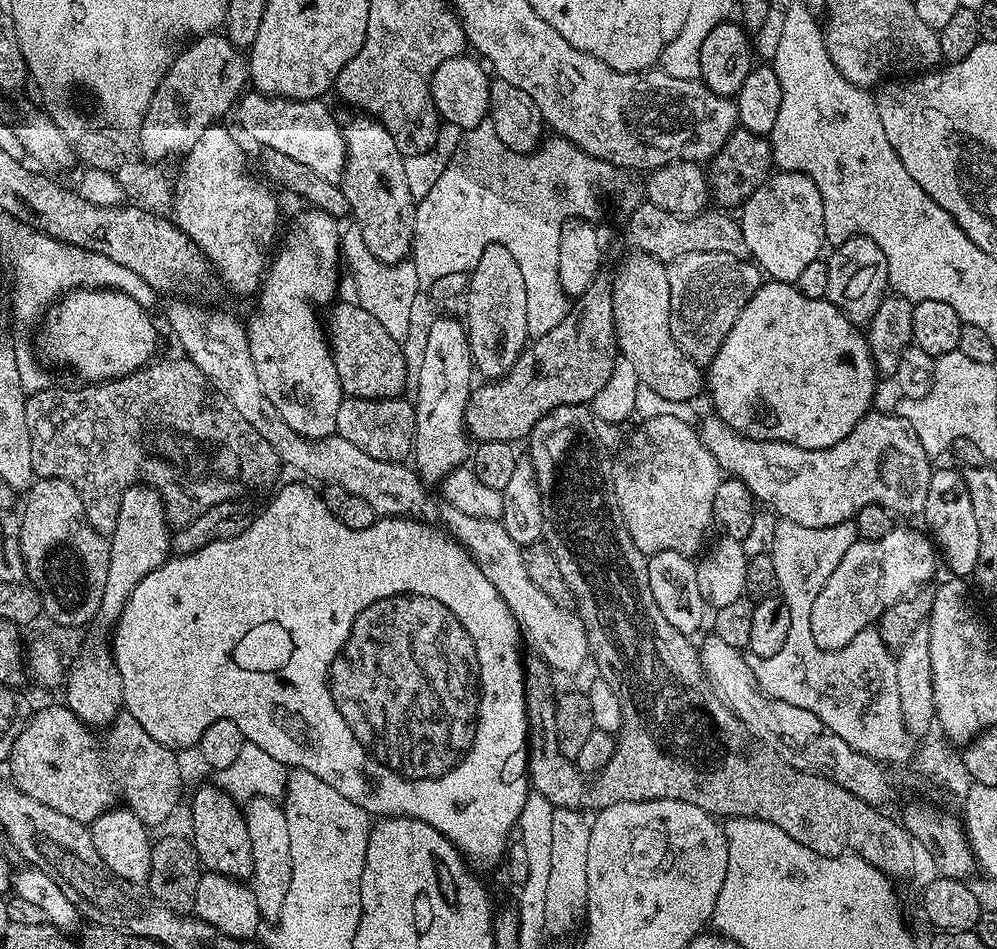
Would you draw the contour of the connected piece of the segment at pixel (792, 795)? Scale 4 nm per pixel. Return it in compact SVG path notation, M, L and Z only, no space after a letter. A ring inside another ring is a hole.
M563 404L547 412L546 415L533 426L531 434L526 437L526 445L528 444L528 454L526 454L526 456L527 459L531 461L533 470L536 473L538 494L541 495L543 543L546 545L548 551L555 556L558 562L558 570L562 570L562 578L566 578L566 586L572 592L575 611L578 613L581 622L584 624L584 628L588 632L588 650L591 663L593 665L596 663L596 668L600 671L597 673L602 674L603 680L605 680L620 697L622 722L620 723L618 739L616 740L616 751L613 752L610 762L595 778L585 778L578 771L575 763L567 760L562 754L562 750L558 748L558 742L554 734L556 689L554 690L552 670L539 658L533 658L532 661L529 659L525 663L525 700L527 702L527 716L530 725L528 779L531 787L538 794L546 797L553 808L572 808L577 810L587 810L586 808L589 808L590 811L588 812L592 814L599 812L600 809L606 806L614 806L618 802L646 802L647 800L690 802L690 806L698 806L703 812L709 812L711 816L717 818L745 816L746 818L756 818L757 820L770 822L774 826L786 830L786 834L790 834L790 838L794 838L794 842L798 842L802 846L814 850L820 856L855 854L861 856L866 862L870 862L870 866L874 866L879 872L884 873L884 875L889 878L906 875L912 868L912 848L914 848L914 841L902 823L897 822L895 819L892 821L886 813L880 812L884 810L862 802L862 798L850 794L850 790L842 790L842 786L838 786L826 778L815 776L814 774L806 774L802 770L794 770L794 766L790 766L777 752L770 750L770 746L766 746L754 734L750 734L750 730L746 730L746 726L742 721L720 701L719 696L717 696L706 683L704 668L700 665L700 654L697 645L695 643L692 645L691 643L693 641L689 639L689 637L683 636L678 630L674 630L674 626L670 626L670 622L666 622L666 618L662 618L662 614L658 610L658 602L654 602L654 594L650 594L648 561L645 553L640 552L638 546L634 546L634 542L626 530L626 522L622 518L622 510L616 501L616 491L612 489L609 461L604 461L604 452L600 449L599 442L596 441L596 428L598 429L597 421L585 405ZM668 676L680 676L680 680L674 681L673 684L668 684Z

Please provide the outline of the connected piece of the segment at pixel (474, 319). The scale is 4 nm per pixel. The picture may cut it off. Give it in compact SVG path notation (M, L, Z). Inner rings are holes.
M491 244L482 250L478 266L468 277L467 300L466 331L475 371L479 375L481 372L484 378L500 378L514 366L530 340L526 282L522 282L522 270L518 270L518 262L510 258L506 246Z

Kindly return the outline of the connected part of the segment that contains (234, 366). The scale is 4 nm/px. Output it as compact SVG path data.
M184 302L172 303L166 310L166 316L173 334L185 351L183 352L185 357L194 362L206 374L213 386L234 406L234 410L241 414L242 418L246 419L246 422L253 426L254 430L258 431L258 434L266 442L269 442L285 467L290 466L322 481L322 484L325 485L337 484L342 490L346 490L348 495L357 496L363 498L365 502L370 502L370 506L374 506L377 517L380 518L390 516L416 518L421 515L419 512L427 510L428 500L424 497L425 485L419 475L409 465L408 469L404 462L370 458L370 454L358 450L358 446L354 446L354 442L346 442L346 438L335 434L328 436L326 440L310 441L291 430L262 390L262 384L258 381L258 372L254 368L253 358L250 355L247 329L242 322L240 324L234 317L222 312L206 310Z

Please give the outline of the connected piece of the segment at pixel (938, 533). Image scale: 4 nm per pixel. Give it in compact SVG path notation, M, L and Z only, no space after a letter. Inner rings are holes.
M938 468L933 471L922 518L933 532L933 541L937 544L943 563L945 560L950 568L949 573L958 578L968 578L978 562L979 533L964 477L957 469L954 470Z

